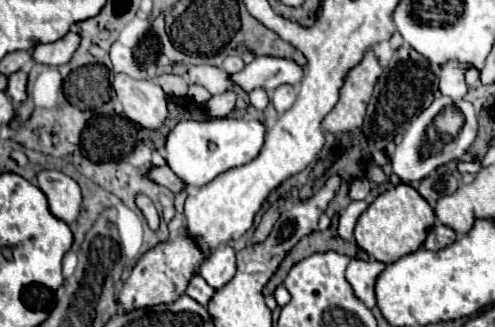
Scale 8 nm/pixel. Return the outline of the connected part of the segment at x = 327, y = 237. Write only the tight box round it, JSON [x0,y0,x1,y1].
[264,221,368,295]

